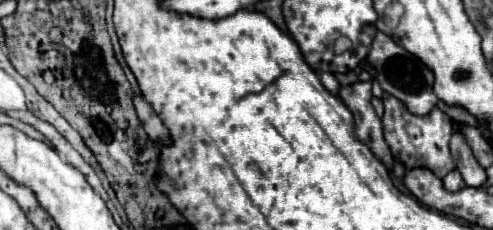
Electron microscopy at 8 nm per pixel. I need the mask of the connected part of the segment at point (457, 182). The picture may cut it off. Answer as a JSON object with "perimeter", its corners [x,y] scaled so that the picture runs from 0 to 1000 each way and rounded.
{"perimeter":[[[921,739],[921,748],[905,757],[905,765],[897,774],[897,800],[901,800],[901,817],[905,817],[909,835],[925,835],[925,826],[937,826],[937,817],[945,809],[929,739]]]}

